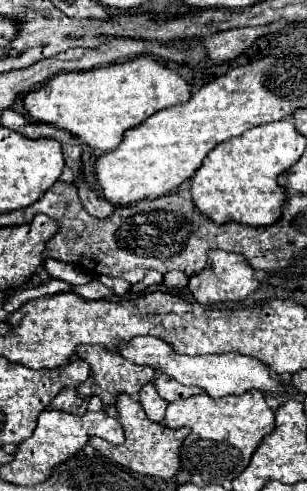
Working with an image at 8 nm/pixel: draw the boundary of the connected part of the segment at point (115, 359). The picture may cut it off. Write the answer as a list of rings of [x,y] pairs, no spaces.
[[[88,345],[88,350],[83,352],[84,346],[80,346],[77,351],[77,356],[82,360],[85,360],[91,368],[91,375],[83,384],[77,386],[77,394],[81,398],[91,398],[91,396],[97,396],[103,404],[103,410],[109,408],[109,406],[115,406],[117,402],[117,396],[121,392],[129,394],[129,396],[137,396],[141,386],[143,384],[149,384],[153,382],[153,376],[155,376],[155,370],[149,368],[149,366],[139,366],[127,358],[123,358],[121,354],[117,352],[111,352],[110,350],[97,345]]]

